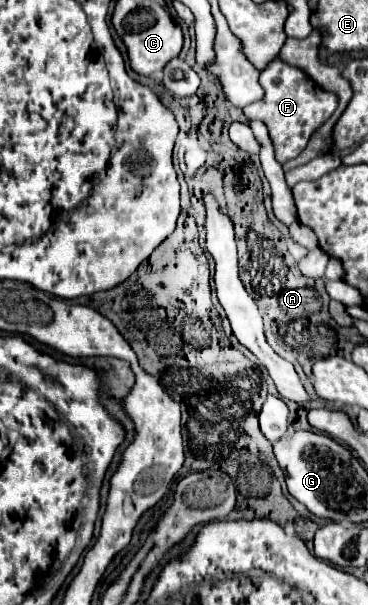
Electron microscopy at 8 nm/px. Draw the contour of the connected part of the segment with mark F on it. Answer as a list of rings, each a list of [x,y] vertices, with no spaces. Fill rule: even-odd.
[[[275,57],[263,69],[261,85],[265,89],[265,97],[243,107],[243,113],[247,119],[259,119],[267,125],[269,137],[275,147],[275,159],[279,163],[287,163],[307,147],[311,135],[333,115],[333,111],[337,109],[337,95],[333,91],[321,89],[307,73],[285,63],[279,57]]]

